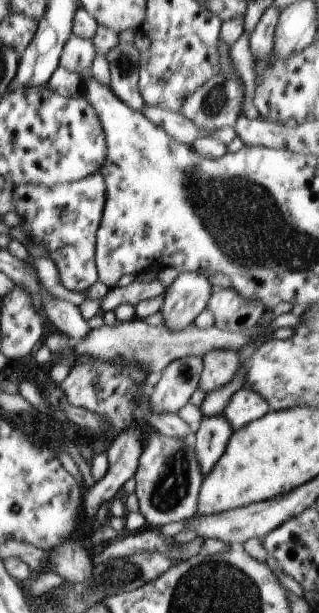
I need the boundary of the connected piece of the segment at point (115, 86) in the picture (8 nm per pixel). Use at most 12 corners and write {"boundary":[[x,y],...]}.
{"boundary":[[120,42],[104,57],[110,90],[128,108],[144,104],[137,85],[139,50]]}

